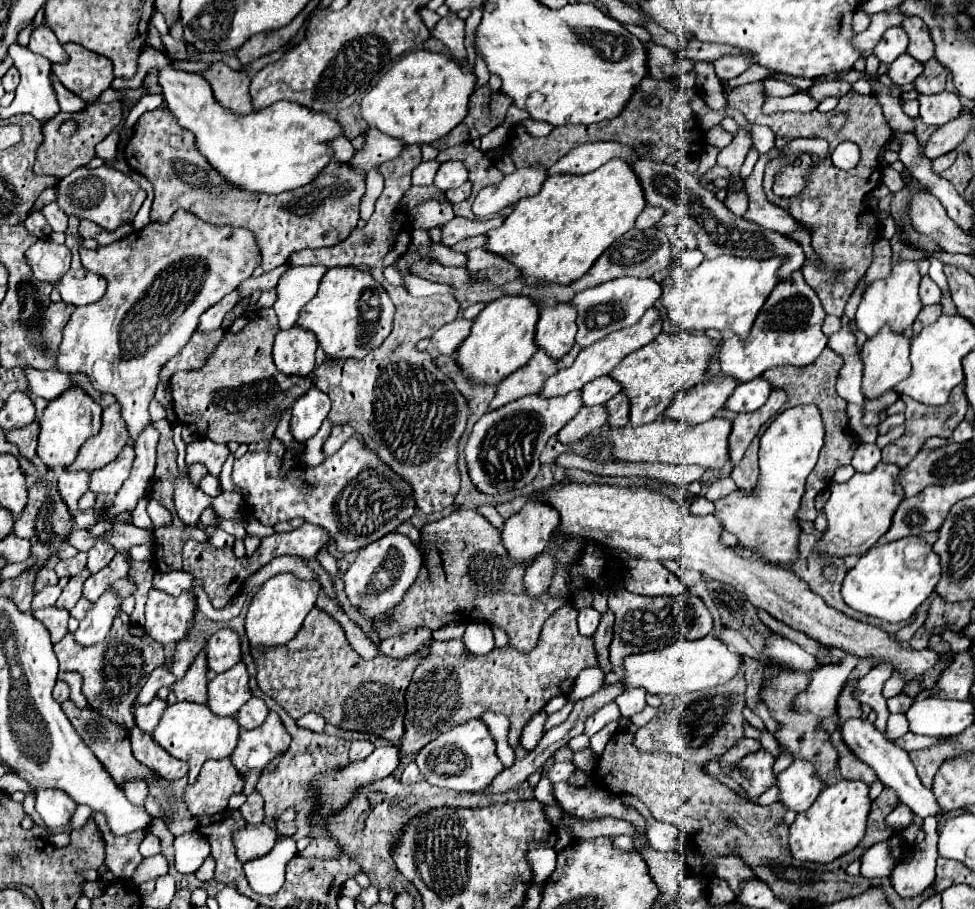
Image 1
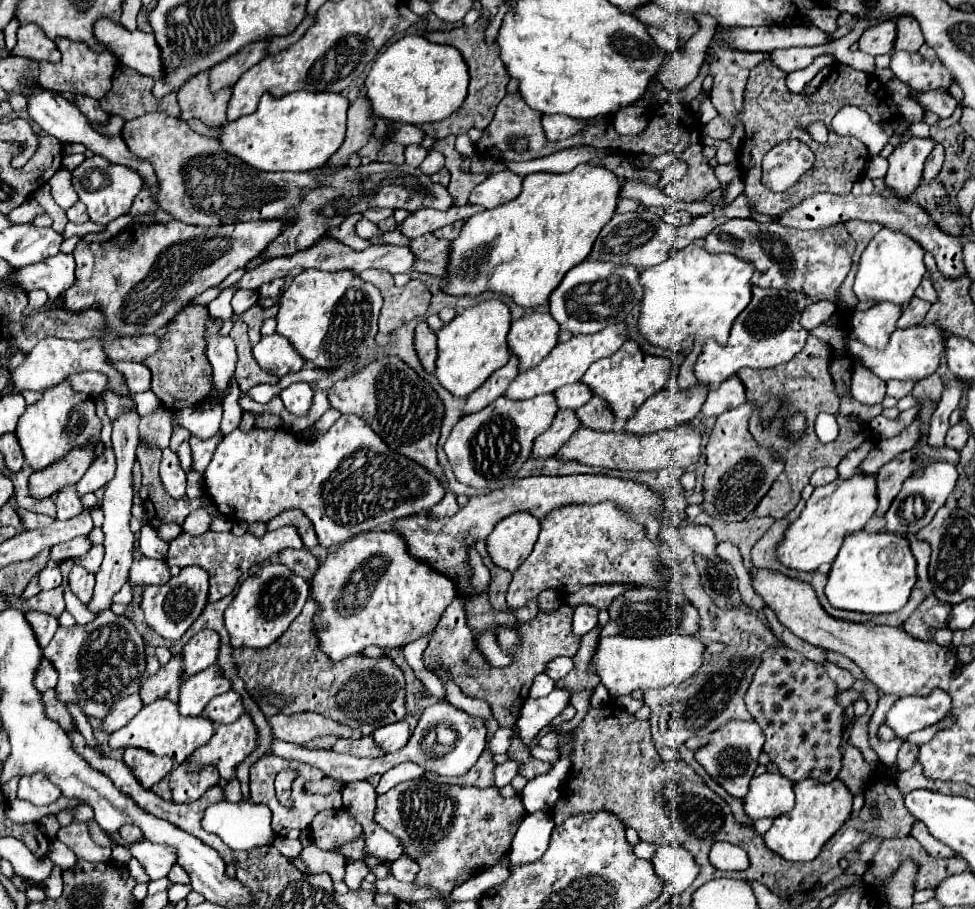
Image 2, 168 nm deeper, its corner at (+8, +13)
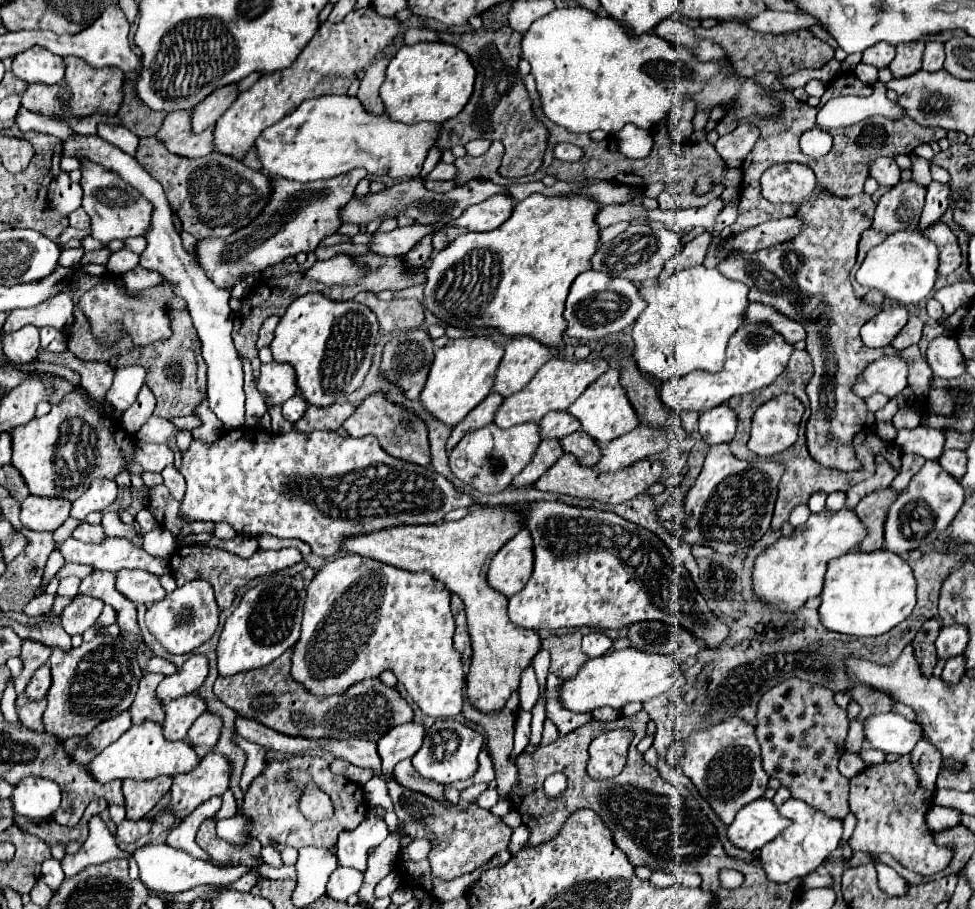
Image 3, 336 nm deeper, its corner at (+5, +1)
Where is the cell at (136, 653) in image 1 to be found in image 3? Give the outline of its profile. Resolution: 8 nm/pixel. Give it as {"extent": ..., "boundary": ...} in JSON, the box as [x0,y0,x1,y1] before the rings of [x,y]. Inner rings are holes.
{"extent":[43,636,143,742],"boundary":[[[95,636],[91,642],[83,642],[79,648],[73,648],[69,652],[55,648],[49,658],[49,666],[53,682],[45,698],[47,710],[43,714],[43,726],[45,732],[59,738],[59,742],[65,742],[71,736],[85,736],[99,722],[105,722],[129,710],[143,676],[131,642],[123,636]]]}

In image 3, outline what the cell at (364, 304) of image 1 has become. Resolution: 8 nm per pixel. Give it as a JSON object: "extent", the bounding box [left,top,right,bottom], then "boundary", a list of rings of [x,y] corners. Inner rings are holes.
{"extent":[269,292,379,408],"boundary":[[[315,292],[293,300],[275,328],[269,350],[275,362],[293,366],[295,382],[305,402],[323,408],[339,402],[363,384],[363,378],[371,368],[377,338],[379,322],[367,306],[351,300],[333,302]]]}

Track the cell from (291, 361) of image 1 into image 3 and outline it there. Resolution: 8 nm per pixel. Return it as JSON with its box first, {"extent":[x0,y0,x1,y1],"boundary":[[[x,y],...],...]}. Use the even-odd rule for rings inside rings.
{"extent":[257,364,297,406],"boundary":[[[263,364],[257,378],[257,390],[267,406],[277,406],[297,394],[295,372],[287,364]]]}

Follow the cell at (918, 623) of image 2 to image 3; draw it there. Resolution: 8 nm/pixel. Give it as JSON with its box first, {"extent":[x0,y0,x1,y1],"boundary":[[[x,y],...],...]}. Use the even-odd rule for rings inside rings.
{"extent":[915,620,941,676],"boundary":[[[929,620],[923,624],[923,628],[915,636],[915,658],[921,666],[921,672],[930,676],[935,668],[937,656],[935,656],[935,638],[939,634],[941,626],[937,620]]]}

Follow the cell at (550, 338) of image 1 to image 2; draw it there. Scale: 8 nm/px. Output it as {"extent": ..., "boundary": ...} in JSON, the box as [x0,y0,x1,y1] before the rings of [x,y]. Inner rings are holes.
{"extent":[508,312,558,370],"boundary":[[[530,312],[512,322],[508,346],[520,358],[520,370],[544,360],[558,340],[556,320],[546,312]]]}

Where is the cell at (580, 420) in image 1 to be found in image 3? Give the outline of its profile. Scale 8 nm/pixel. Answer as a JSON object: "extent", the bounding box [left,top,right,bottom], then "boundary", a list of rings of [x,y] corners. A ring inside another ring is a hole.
{"extent":[511,440,565,488],"boundary":[[[555,440],[541,442],[537,452],[535,452],[535,456],[533,456],[533,460],[531,460],[531,464],[527,464],[525,470],[519,476],[515,476],[511,486],[521,488],[521,486],[529,486],[529,484],[537,482],[537,478],[543,476],[555,464],[555,460],[559,460],[563,454],[565,452],[563,452],[559,440],[557,442]]]}

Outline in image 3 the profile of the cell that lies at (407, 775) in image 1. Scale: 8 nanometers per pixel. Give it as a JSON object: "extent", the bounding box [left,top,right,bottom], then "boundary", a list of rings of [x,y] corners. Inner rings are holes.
{"extent":[337,812,387,872],"boundary":[[[373,812],[367,814],[361,826],[357,826],[353,832],[341,832],[337,840],[337,856],[339,866],[355,868],[365,872],[367,870],[367,858],[369,850],[383,842],[387,836],[387,824],[373,816]]]}

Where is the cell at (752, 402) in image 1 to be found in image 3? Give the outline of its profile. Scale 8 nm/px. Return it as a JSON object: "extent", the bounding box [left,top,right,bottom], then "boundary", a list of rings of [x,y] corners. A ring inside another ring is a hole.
{"extent":[699,406,737,444],"boundary":[[[717,406],[715,410],[707,410],[699,416],[699,434],[709,444],[723,444],[731,442],[737,430],[737,418],[735,412],[729,410],[729,406]]]}

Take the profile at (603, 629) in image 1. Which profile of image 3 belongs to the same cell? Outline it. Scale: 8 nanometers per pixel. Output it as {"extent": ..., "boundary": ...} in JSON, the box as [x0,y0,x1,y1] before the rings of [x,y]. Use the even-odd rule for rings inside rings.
{"extent":[545,698,591,736],"boundary":[[[557,698],[547,700],[545,712],[547,712],[547,718],[557,726],[557,730],[559,730],[561,736],[573,732],[575,728],[579,728],[579,726],[583,726],[585,722],[591,720],[589,714],[575,714],[575,712],[571,712],[571,710],[565,710],[565,708],[557,702]]]}

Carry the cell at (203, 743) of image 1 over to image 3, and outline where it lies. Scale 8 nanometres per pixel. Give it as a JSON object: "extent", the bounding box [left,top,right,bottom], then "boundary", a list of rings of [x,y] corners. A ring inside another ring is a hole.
{"extent":[87,722,199,784],"boundary":[[[143,722],[139,726],[131,726],[117,742],[109,744],[93,762],[87,766],[87,772],[101,784],[107,784],[111,780],[153,780],[157,776],[179,776],[189,774],[199,764],[197,754],[193,748],[181,740],[181,742],[169,742],[163,738],[161,724],[155,722]]]}

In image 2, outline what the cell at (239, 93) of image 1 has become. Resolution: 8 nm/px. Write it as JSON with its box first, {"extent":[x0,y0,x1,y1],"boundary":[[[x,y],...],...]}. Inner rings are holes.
{"extent":[178,72,230,126],"boundary":[[[208,72],[194,74],[180,90],[178,90],[178,104],[182,108],[182,120],[200,118],[206,126],[220,126],[226,122],[226,106],[230,102],[230,88],[218,90],[212,94],[208,86]]]}

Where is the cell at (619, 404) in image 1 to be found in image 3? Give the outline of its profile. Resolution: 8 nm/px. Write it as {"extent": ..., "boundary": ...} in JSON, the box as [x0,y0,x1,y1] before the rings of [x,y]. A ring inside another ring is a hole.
{"extent":[561,430,599,466],"boundary":[[[581,430],[563,438],[561,446],[563,452],[573,454],[581,466],[595,466],[599,462],[599,446]]]}

